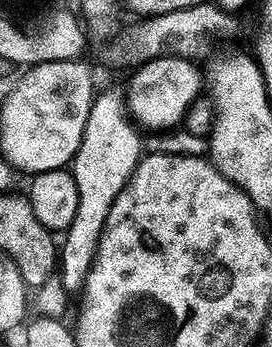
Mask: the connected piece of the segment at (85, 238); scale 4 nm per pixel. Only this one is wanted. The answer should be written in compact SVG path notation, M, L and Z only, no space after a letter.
M121 91L106 92L103 96L101 93L95 99L84 130L84 142L72 165L76 186L80 186L80 210L76 210L76 222L72 222L70 229L64 233L60 248L60 279L68 294L78 294L85 289L88 274L100 250L100 238L106 229L108 214L112 214L116 198L120 198L144 159L144 136L141 134Z

